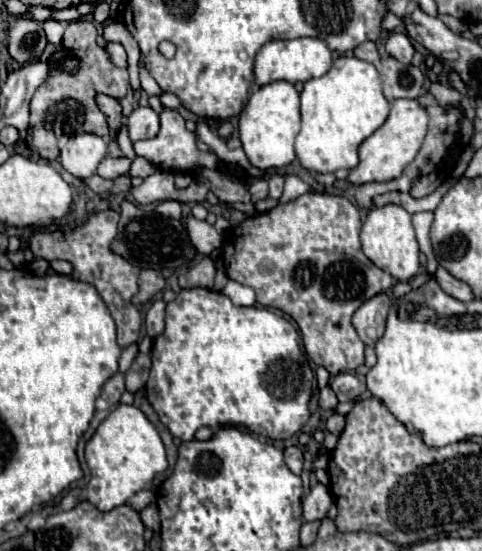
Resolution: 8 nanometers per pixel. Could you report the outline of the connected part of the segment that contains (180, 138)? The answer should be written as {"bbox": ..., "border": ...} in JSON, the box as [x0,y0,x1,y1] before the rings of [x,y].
{"bbox":[134,109,218,173],"border":[[[164,109],[160,113],[160,131],[158,131],[158,135],[150,141],[136,141],[134,149],[136,149],[136,155],[146,157],[152,165],[156,165],[156,169],[162,169],[162,171],[182,171],[184,173],[184,171],[192,171],[196,165],[210,167],[210,169],[214,169],[218,165],[218,157],[214,153],[198,151],[194,133],[186,131],[182,115],[178,111],[172,111],[172,109]]]}

